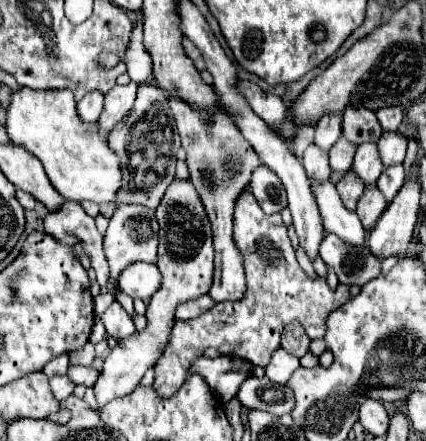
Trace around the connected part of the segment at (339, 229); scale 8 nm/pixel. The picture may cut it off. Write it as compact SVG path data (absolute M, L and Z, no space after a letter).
M329 181L323 185L311 183L311 189L313 189L313 195L317 199L325 229L333 231L339 239L351 243L355 249L363 247L367 231L363 229L357 213L351 213L343 207L335 185Z

